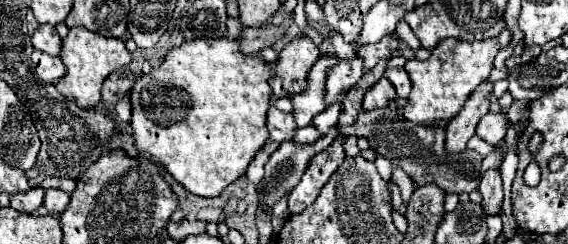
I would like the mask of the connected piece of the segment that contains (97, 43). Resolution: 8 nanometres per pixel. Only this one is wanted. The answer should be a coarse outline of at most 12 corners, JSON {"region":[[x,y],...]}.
{"region":[[72,27],[56,89],[84,109],[130,63],[124,41]]}

